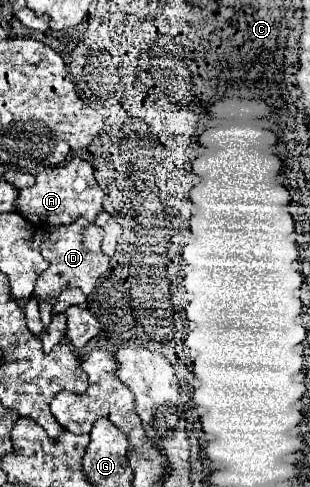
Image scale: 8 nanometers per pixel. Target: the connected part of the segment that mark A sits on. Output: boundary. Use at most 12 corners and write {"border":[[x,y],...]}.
{"border":[[80,157],[48,167],[18,195],[38,227],[90,223],[102,189]]}

